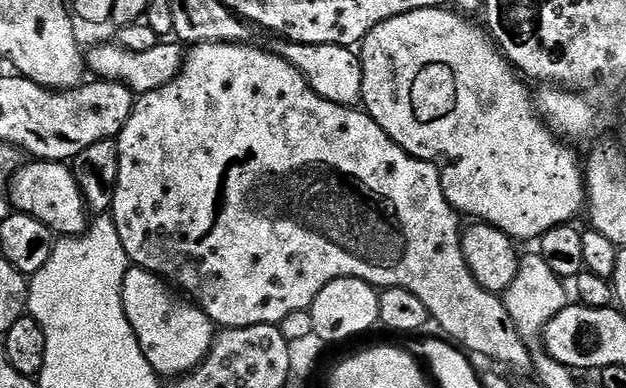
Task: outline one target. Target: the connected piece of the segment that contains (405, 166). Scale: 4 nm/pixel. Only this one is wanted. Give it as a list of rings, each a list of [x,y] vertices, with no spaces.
[[[244,42],[242,44],[194,44],[184,53],[181,73],[170,81],[165,86],[159,86],[159,90],[151,90],[144,93],[134,103],[133,113],[131,118],[127,118],[127,126],[123,126],[123,130],[115,137],[117,142],[117,153],[119,154],[119,174],[117,175],[117,189],[113,191],[113,207],[111,215],[115,222],[115,230],[119,230],[119,238],[123,242],[123,250],[127,250],[130,261],[136,267],[146,268],[148,272],[153,272],[161,277],[162,280],[170,285],[176,286],[192,303],[203,311],[213,321],[214,325],[221,328],[242,328],[243,326],[255,326],[256,324],[275,324],[280,325],[283,318],[287,318],[287,314],[295,314],[295,310],[310,309],[315,302],[315,298],[319,294],[319,290],[323,290],[323,286],[327,286],[332,280],[339,278],[359,278],[373,285],[378,290],[386,288],[406,288],[411,290],[411,294],[415,294],[415,298],[419,298],[419,302],[423,302],[423,306],[427,306],[432,323],[435,325],[441,324],[441,328],[446,337],[450,341],[456,342],[466,353],[474,354],[478,352],[481,356],[486,356],[489,360],[498,360],[501,364],[506,364],[509,368],[514,368],[517,372],[530,371],[533,368],[533,352],[530,345],[519,334],[519,330],[515,326],[515,322],[511,322],[511,316],[507,314],[505,309],[504,299],[496,292],[488,292],[483,290],[483,286],[479,286],[479,282],[471,274],[471,270],[467,266],[467,260],[463,258],[461,250],[461,234],[463,231],[462,225],[457,225],[459,221],[458,213],[453,211],[452,206],[447,202],[445,191],[443,190],[443,182],[441,181],[441,168],[431,160],[417,160],[404,152],[402,148],[386,134],[385,131],[372,118],[368,112],[358,110],[356,107],[344,108],[335,102],[327,102],[319,94],[315,94],[315,90],[303,78],[303,74],[299,74],[299,70],[295,70],[295,66],[291,66],[283,57],[276,56],[268,47],[256,48],[256,43]]]

